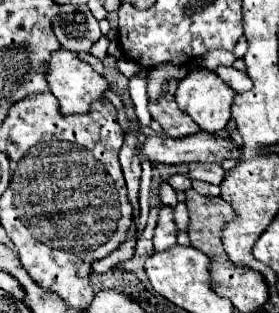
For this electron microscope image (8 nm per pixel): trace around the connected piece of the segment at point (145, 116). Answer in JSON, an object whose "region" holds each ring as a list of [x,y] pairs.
{"region":[[[144,68],[138,76],[130,78],[130,84],[128,84],[128,90],[130,90],[130,98],[136,106],[136,114],[138,114],[138,120],[142,126],[150,126],[152,122],[152,116],[148,112],[148,94],[146,94],[146,72],[148,68]]]}

